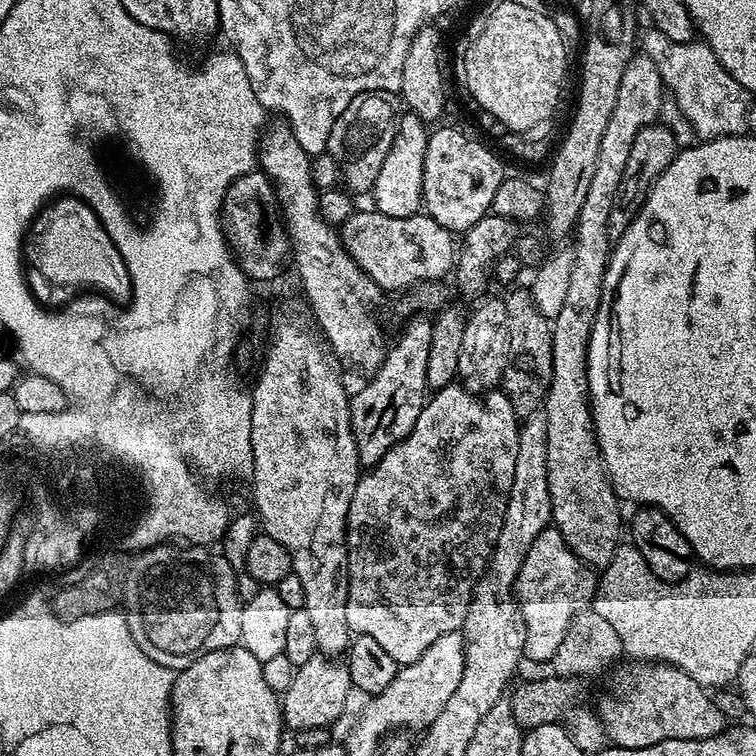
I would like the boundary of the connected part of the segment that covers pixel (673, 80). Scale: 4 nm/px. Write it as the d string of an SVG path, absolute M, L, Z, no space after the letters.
M654 27L638 40L643 55L649 56L662 74L667 95L676 100L681 116L690 122L701 141L716 140L720 136L739 136L747 129L746 114L750 94L718 62L714 50L703 42L670 42L666 34Z

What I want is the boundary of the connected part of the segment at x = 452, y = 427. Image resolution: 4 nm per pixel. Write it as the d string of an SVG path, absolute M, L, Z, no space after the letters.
M453 382L439 389L425 403L422 414L418 414L418 422L414 422L411 437L398 442L398 446L394 446L377 464L371 465L361 475L358 486L354 490L354 498L350 498L350 510L344 531L344 543L348 545L346 622L349 633L377 640L386 650L386 654L394 658L397 666L418 662L418 658L422 658L422 654L426 654L427 648L435 640L442 638L442 634L459 632L463 629L472 591L480 581L480 575L488 565L488 559L492 557L498 530L502 530L510 486L514 486L514 462L518 458L519 433L518 415L506 393L502 390L489 390L483 394L473 394L459 383Z

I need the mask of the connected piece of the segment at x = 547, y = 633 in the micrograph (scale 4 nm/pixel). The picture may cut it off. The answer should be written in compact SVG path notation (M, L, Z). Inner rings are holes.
M546 527L538 538L534 538L534 546L530 546L530 554L526 554L522 570L518 570L515 590L522 610L522 622L526 622L524 654L529 661L551 662L574 614L589 607L596 599L597 583L597 573L585 566L574 550L570 550L570 546L566 546L557 528Z

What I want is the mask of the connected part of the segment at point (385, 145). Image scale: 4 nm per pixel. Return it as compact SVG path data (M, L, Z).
M379 92L358 94L352 99L350 106L346 106L342 114L338 114L338 122L334 122L330 130L326 152L340 167L343 187L349 193L371 193L378 178L378 170L382 170L382 162L386 162L386 154L390 154L398 123L398 112L392 109L388 100L391 99Z

